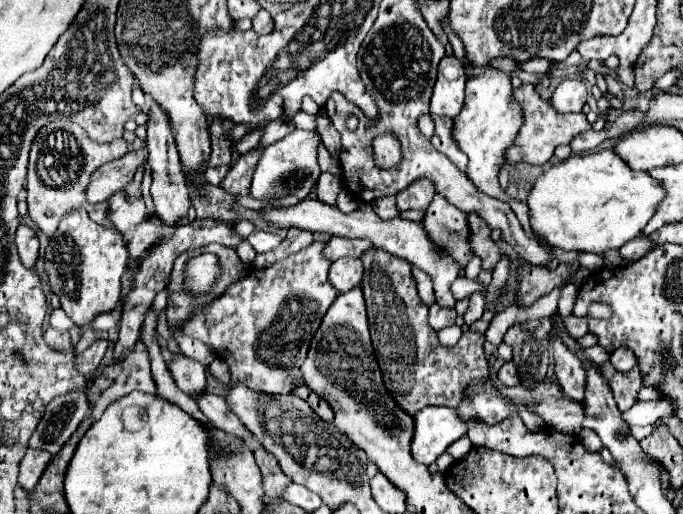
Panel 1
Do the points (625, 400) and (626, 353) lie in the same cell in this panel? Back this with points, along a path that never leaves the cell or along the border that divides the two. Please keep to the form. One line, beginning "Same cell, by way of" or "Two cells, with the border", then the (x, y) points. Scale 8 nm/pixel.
Two cells, with the border (610, 361), (618, 372), (623, 373), (630, 372), (638, 361)

